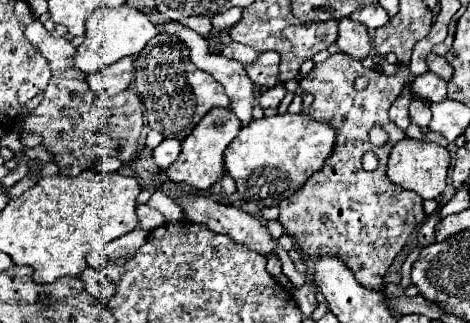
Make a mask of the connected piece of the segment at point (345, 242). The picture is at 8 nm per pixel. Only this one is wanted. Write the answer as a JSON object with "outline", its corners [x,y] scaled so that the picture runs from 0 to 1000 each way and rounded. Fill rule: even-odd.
{"outline":[[[732,161],[702,167],[694,192],[668,198],[668,211],[638,248],[638,272],[668,297],[655,353],[672,378],[706,384],[706,396],[719,409],[719,440],[698,489],[698,508],[689,508],[681,533],[660,545],[643,582],[634,582],[591,638],[591,687],[634,755],[643,786],[664,799],[715,793],[749,836],[766,879],[800,898],[817,885],[813,861],[826,824],[838,811],[868,731],[889,693],[902,687],[906,669],[898,644],[902,619],[885,607],[885,594],[834,570],[821,545],[821,495],[830,464],[847,433],[860,427],[860,402],[830,378],[826,334],[851,291],[855,260],[877,241],[881,229],[872,229],[868,211],[843,235],[783,217],[766,186]],[[766,235],[783,241],[783,266],[774,279],[753,272],[753,254]],[[800,384],[826,415],[826,446],[817,452],[796,452],[787,440],[787,402]],[[774,464],[791,464],[809,495],[796,533],[774,533],[766,514]]]}

